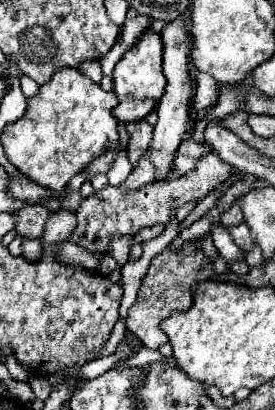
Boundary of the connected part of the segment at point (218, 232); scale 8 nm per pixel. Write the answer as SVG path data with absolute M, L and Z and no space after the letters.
M214 223L210 227L210 235L214 239L214 245L218 249L218 253L226 259L226 261L234 261L234 259L244 259L244 253L234 245L228 229L222 223Z

